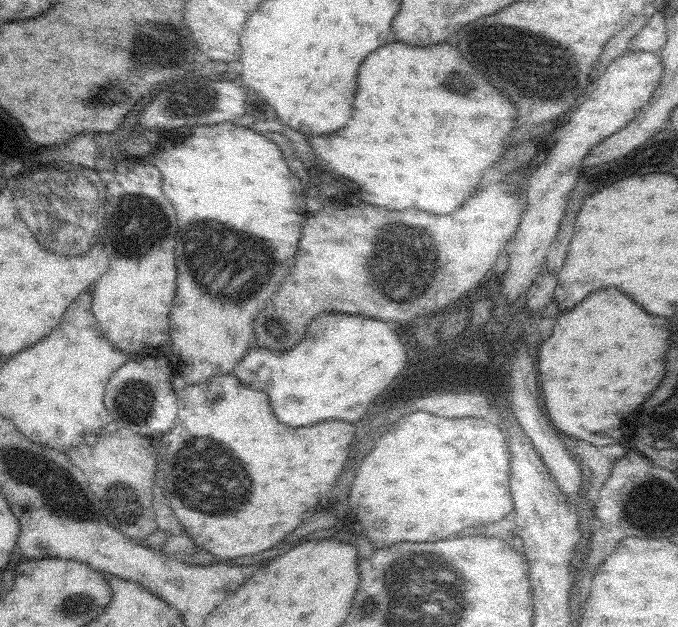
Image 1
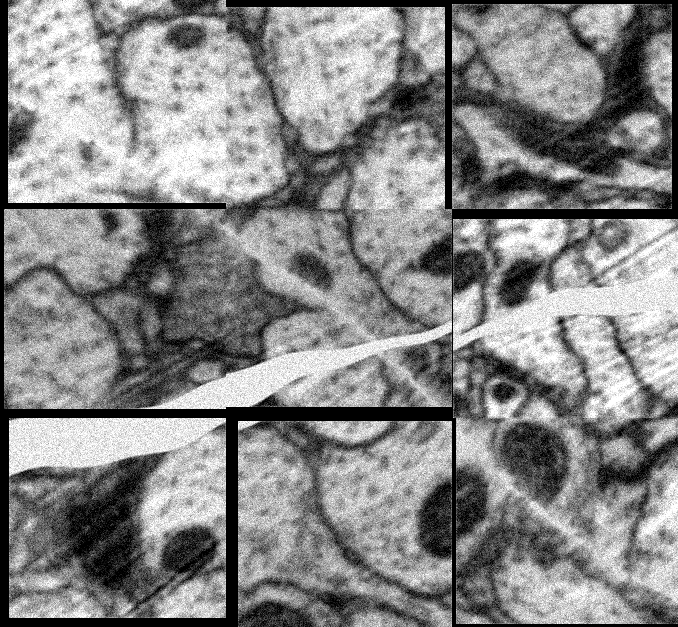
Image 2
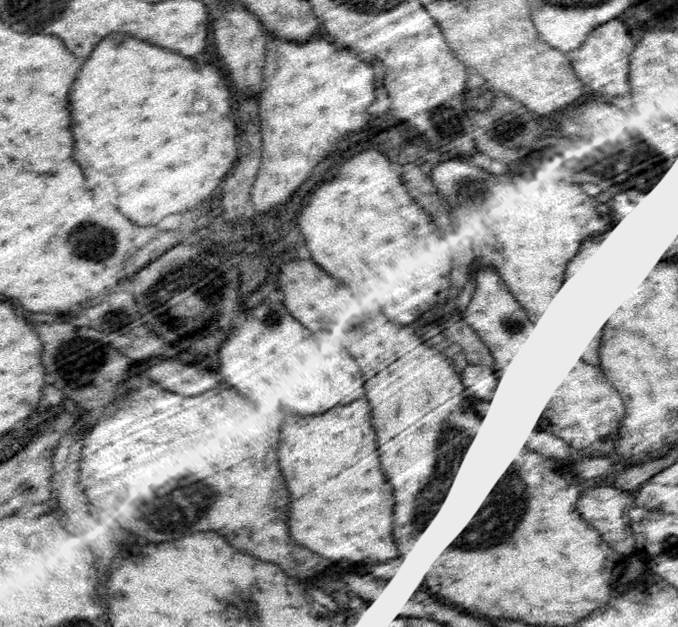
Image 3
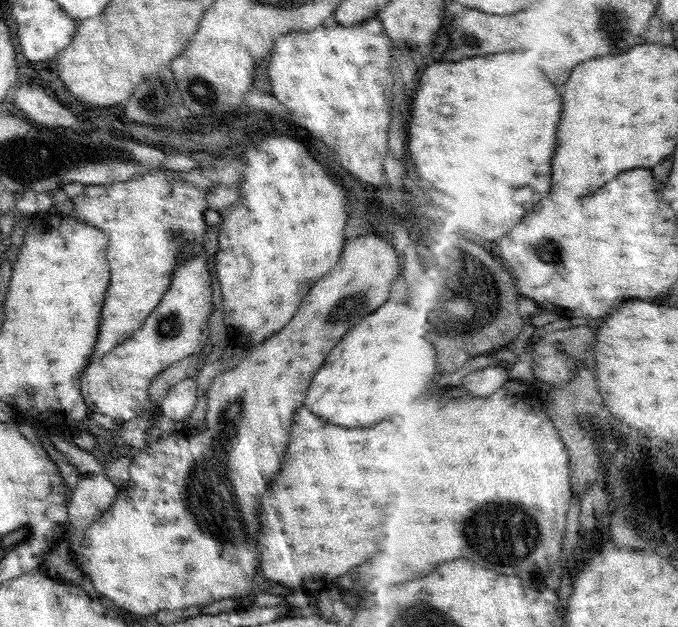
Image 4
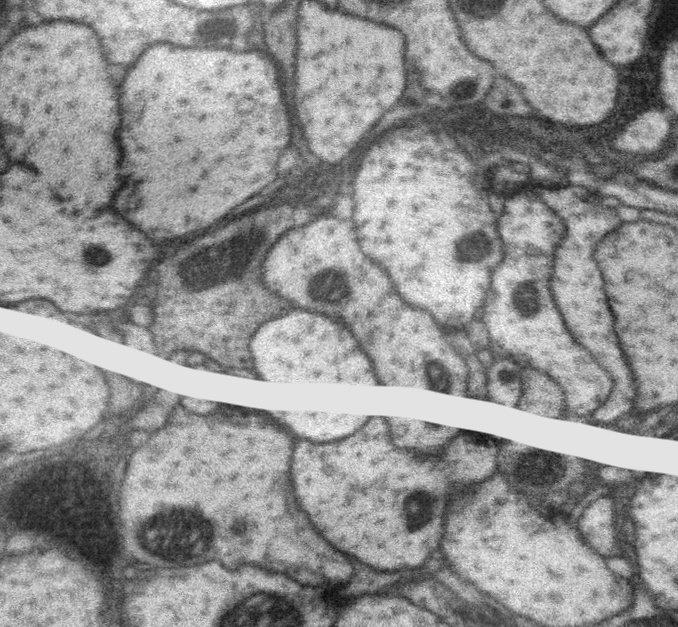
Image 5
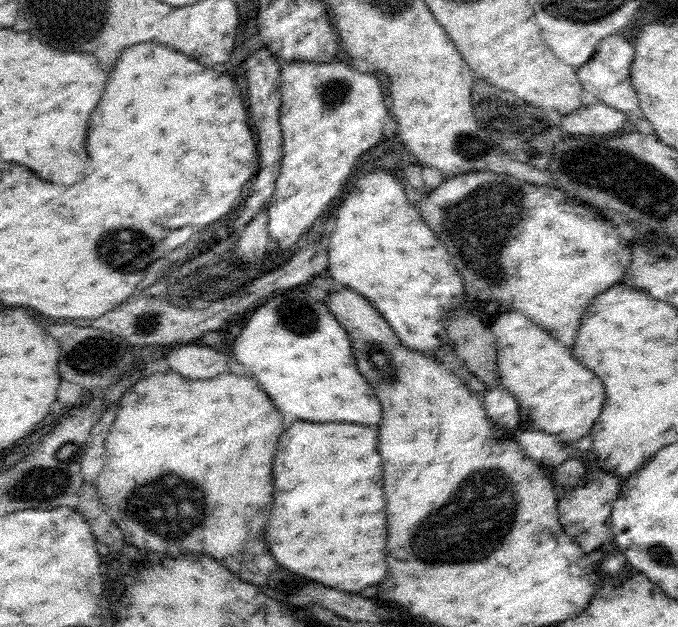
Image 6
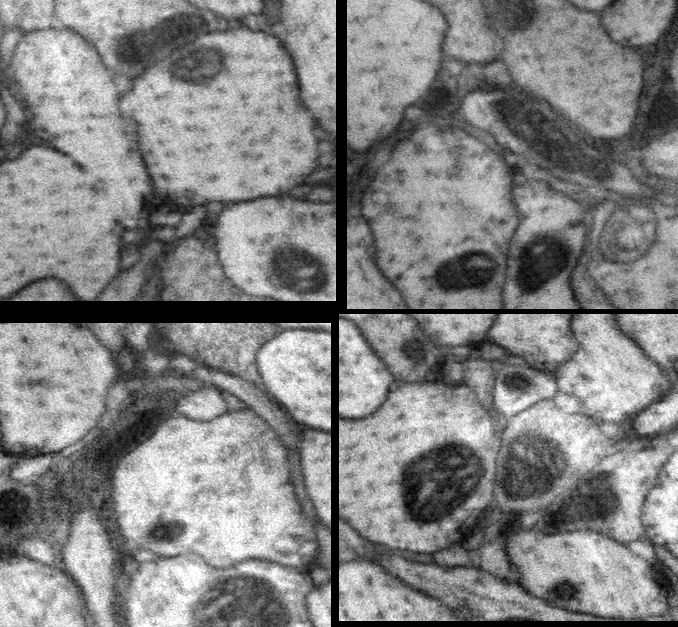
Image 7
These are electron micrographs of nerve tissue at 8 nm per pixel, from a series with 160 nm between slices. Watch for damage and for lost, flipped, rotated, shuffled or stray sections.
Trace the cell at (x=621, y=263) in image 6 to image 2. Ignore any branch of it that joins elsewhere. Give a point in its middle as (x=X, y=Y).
(x=612, y=402)

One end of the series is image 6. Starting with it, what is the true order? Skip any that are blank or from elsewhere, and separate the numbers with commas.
6, 3, 4, 5, 2, 7, 1

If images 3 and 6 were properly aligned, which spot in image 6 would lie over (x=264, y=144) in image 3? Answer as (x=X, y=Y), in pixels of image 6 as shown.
(x=288, y=150)

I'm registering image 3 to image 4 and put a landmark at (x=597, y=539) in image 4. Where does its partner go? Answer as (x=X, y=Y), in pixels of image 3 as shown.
(x=50, y=513)

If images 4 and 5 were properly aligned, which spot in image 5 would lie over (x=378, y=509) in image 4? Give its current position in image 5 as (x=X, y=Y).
(x=309, y=519)

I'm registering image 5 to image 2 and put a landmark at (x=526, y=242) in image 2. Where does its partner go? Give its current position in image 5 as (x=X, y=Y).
(x=541, y=239)

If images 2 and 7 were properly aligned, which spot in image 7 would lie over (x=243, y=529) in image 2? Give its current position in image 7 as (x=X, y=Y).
(x=218, y=505)

